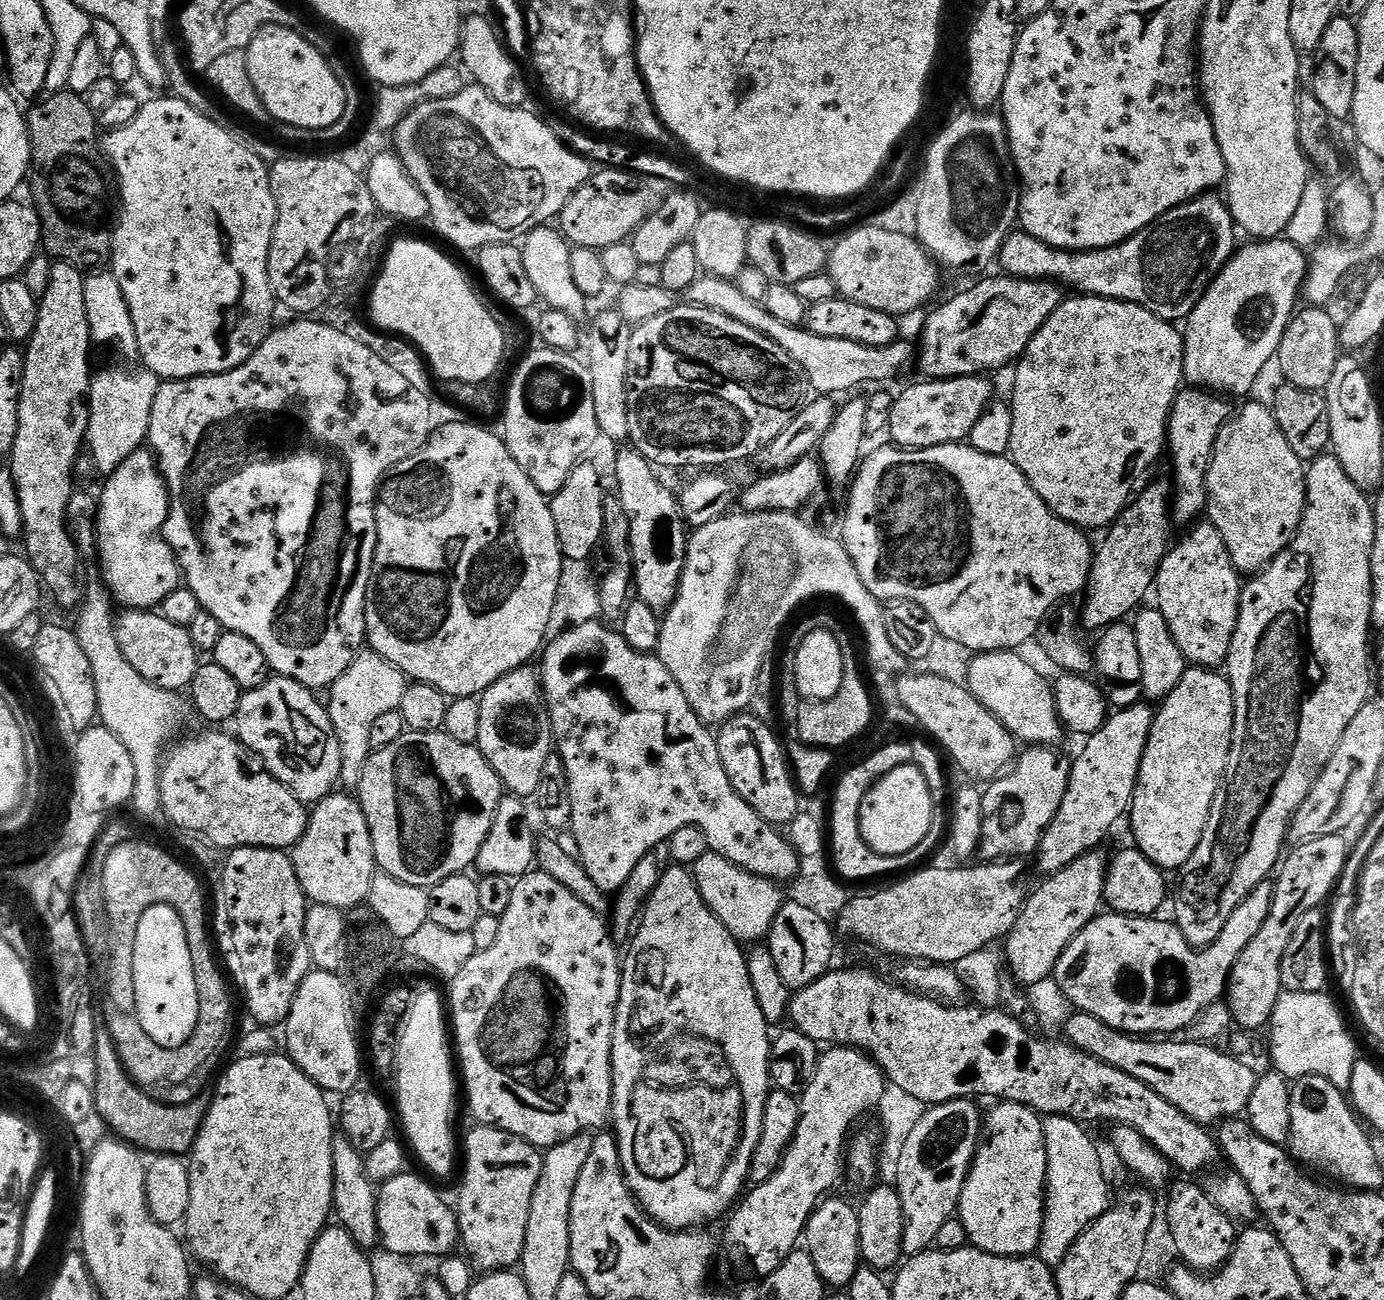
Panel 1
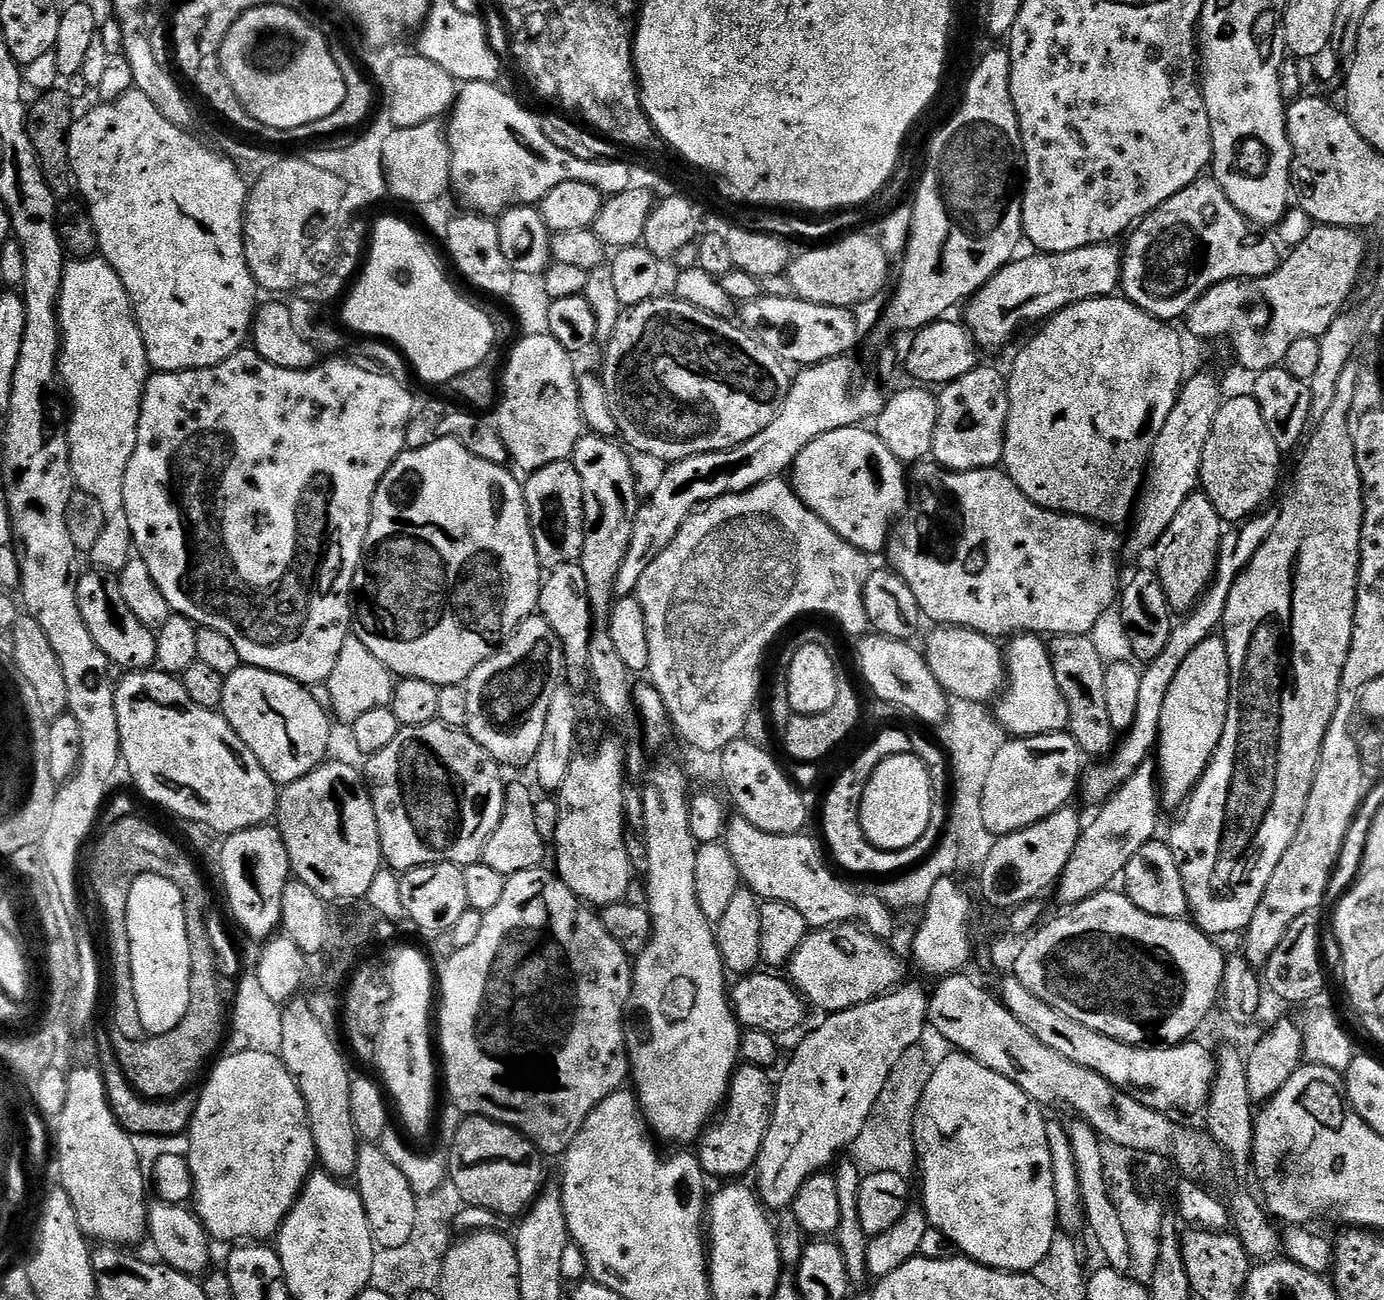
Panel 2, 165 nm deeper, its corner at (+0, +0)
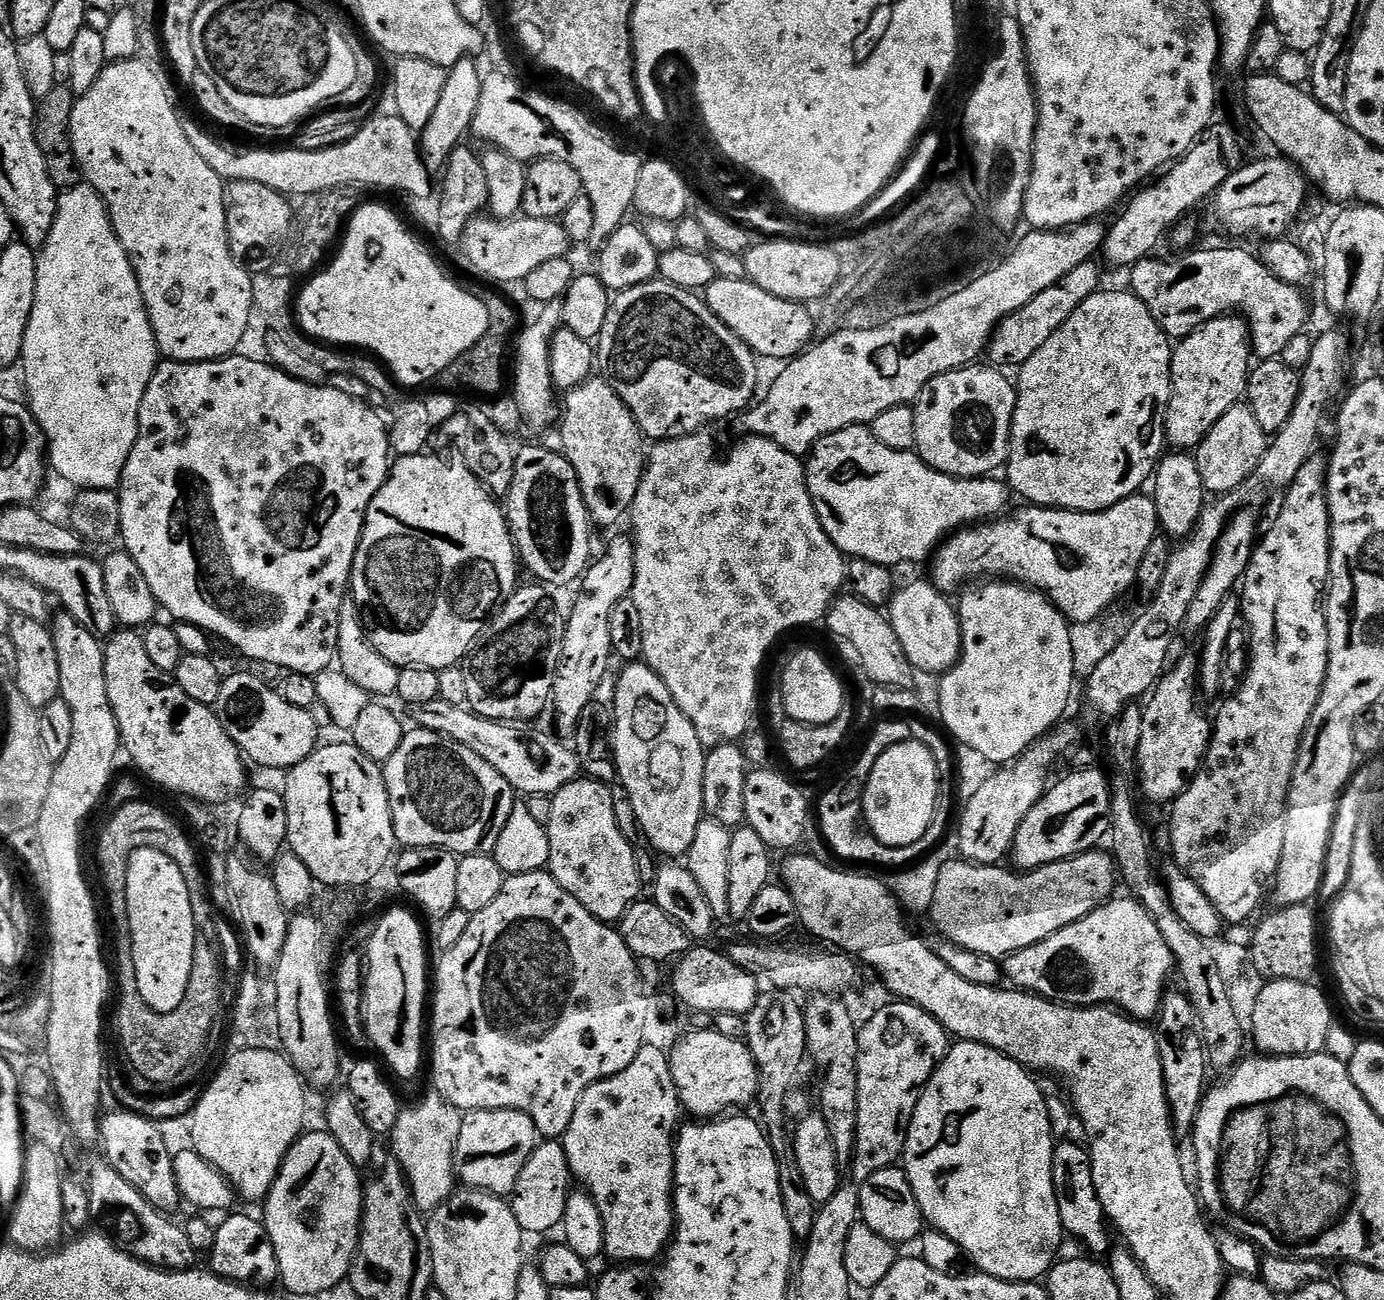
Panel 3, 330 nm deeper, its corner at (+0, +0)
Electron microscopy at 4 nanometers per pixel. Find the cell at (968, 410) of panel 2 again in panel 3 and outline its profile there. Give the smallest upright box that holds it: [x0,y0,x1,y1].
[914,366,1016,478]

